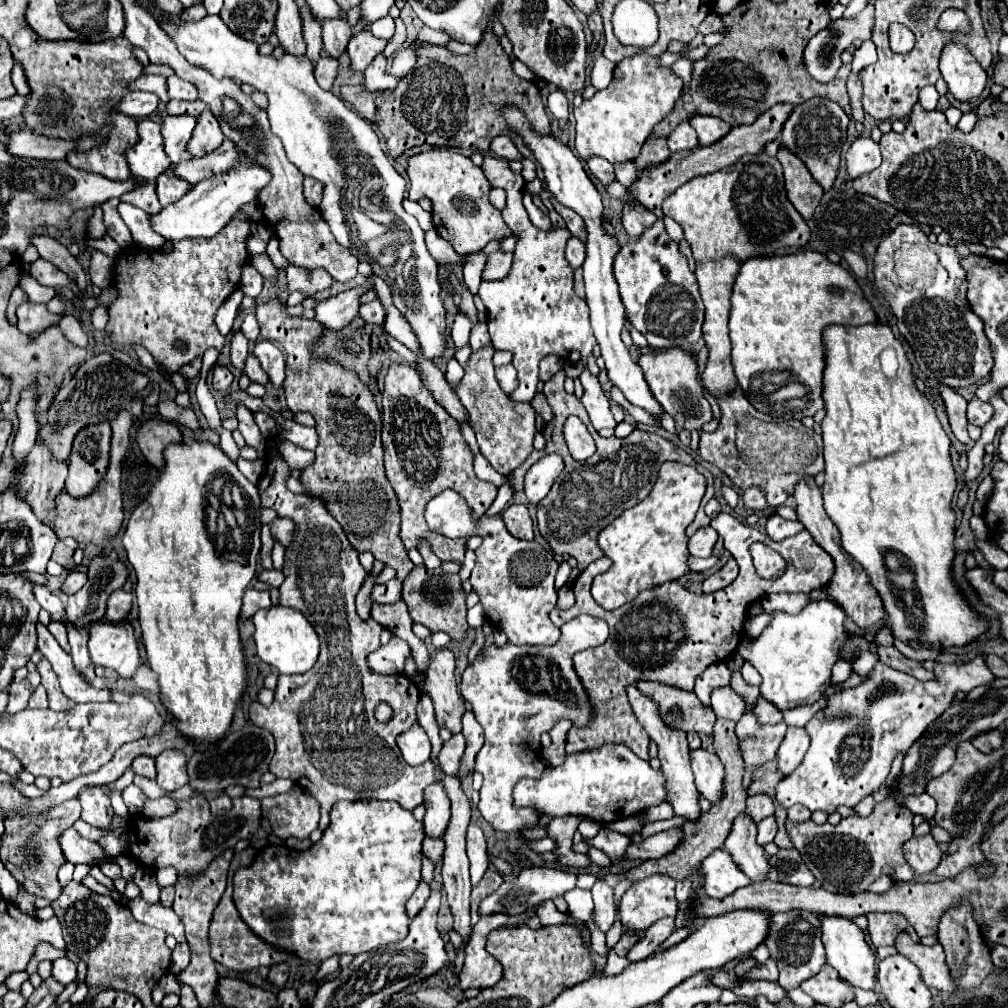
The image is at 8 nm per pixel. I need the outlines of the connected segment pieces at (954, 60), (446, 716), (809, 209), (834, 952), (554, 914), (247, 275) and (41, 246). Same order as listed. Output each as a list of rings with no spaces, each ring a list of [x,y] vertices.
[[[946,43],[940,57],[940,73],[958,101],[976,99],[988,83],[988,73],[960,43]]]
[[[436,649],[430,655],[430,665],[424,673],[422,693],[430,693],[436,709],[438,725],[446,725],[452,733],[462,731],[462,715],[466,711],[464,699],[458,695],[455,679],[455,657],[448,649]]]
[[[788,149],[778,151],[776,155],[784,167],[784,177],[786,177],[786,191],[788,199],[796,207],[796,211],[808,221],[814,215],[814,209],[818,207],[824,191],[822,187],[812,179],[810,171],[792,155]]]
[[[824,917],[822,921],[822,941],[826,947],[828,963],[838,971],[842,979],[846,979],[850,985],[860,987],[864,991],[876,991],[876,955],[870,943],[866,941],[866,935],[860,927],[856,927],[850,919],[844,917]]]
[[[546,900],[536,906],[535,914],[542,926],[559,925],[566,921],[566,916],[558,911],[552,900]]]
[[[248,263],[242,265],[238,287],[244,295],[252,297],[252,293],[260,293],[262,291],[262,281],[264,281],[264,277],[252,265],[248,265]]]
[[[32,237],[32,245],[38,249],[42,259],[54,263],[60,271],[64,271],[80,287],[80,291],[86,289],[88,277],[86,277],[84,269],[80,267],[80,263],[70,255],[70,251],[64,245],[60,245],[52,237]]]

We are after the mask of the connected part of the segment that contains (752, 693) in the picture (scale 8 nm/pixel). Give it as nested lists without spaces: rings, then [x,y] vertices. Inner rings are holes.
[[[740,671],[732,673],[730,687],[734,687],[734,691],[736,691],[738,695],[744,697],[744,701],[746,701],[747,705],[747,712],[754,708],[756,701],[758,701],[758,697],[760,697],[760,689],[754,687],[754,685],[750,685],[750,683],[746,683],[746,681],[742,679],[742,673],[740,673]]]

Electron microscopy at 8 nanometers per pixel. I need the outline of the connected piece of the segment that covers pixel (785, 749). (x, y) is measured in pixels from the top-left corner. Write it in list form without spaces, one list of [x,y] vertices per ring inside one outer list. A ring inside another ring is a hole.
[[[788,727],[786,737],[784,737],[784,741],[778,749],[778,755],[776,755],[776,761],[778,761],[776,769],[784,771],[784,775],[792,773],[800,765],[808,747],[810,747],[808,731],[804,727]]]

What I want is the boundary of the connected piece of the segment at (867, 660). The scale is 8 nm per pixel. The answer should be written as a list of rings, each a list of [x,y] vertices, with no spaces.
[[[862,652],[858,660],[853,664],[852,668],[855,673],[860,676],[867,675],[878,662],[875,655],[870,652]]]

